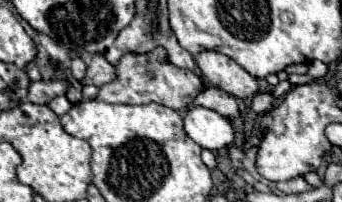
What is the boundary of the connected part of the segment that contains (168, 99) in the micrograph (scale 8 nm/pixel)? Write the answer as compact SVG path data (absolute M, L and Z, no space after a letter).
M155 50L153 54L125 54L125 58L117 66L117 80L101 86L97 100L109 104L157 102L173 110L185 110L187 104L199 94L199 90L201 90L201 80L193 72L175 68L173 64L165 62L165 50Z

